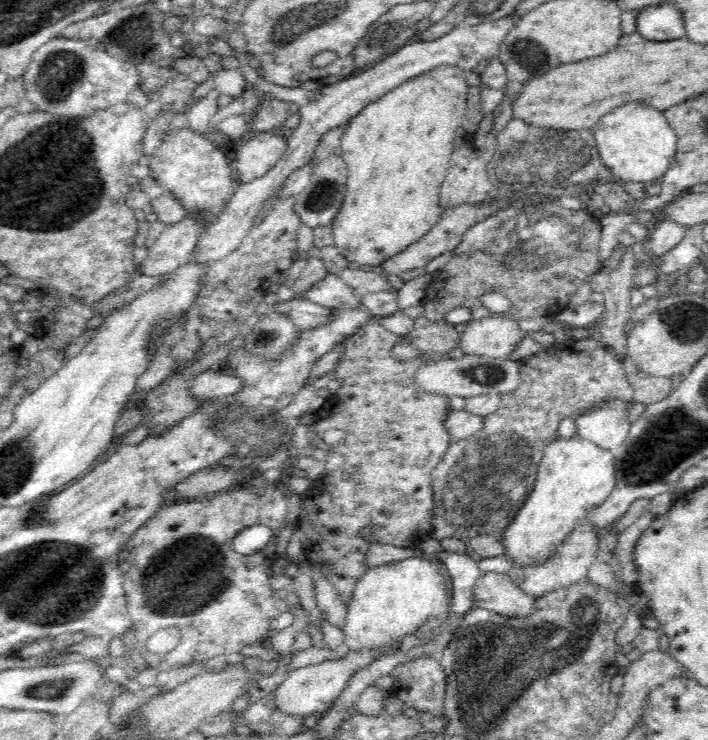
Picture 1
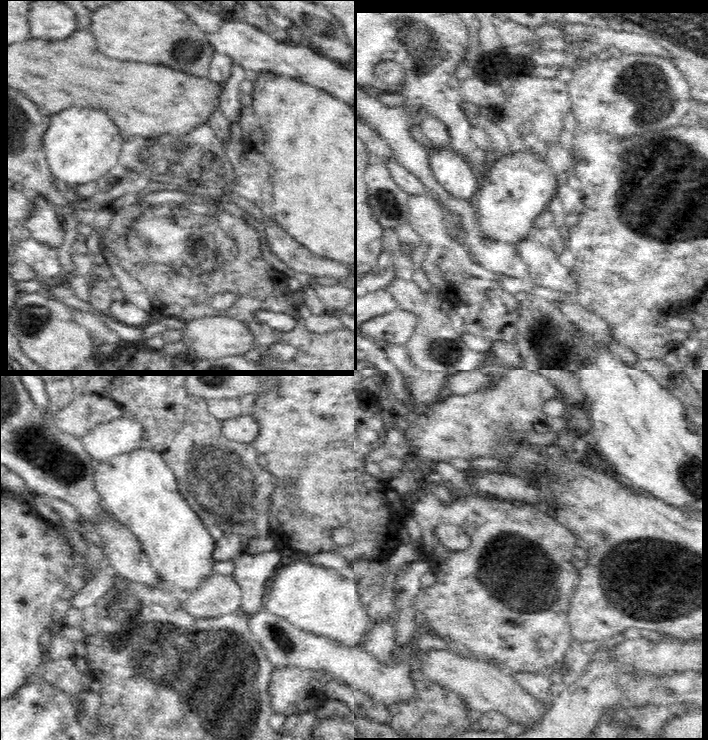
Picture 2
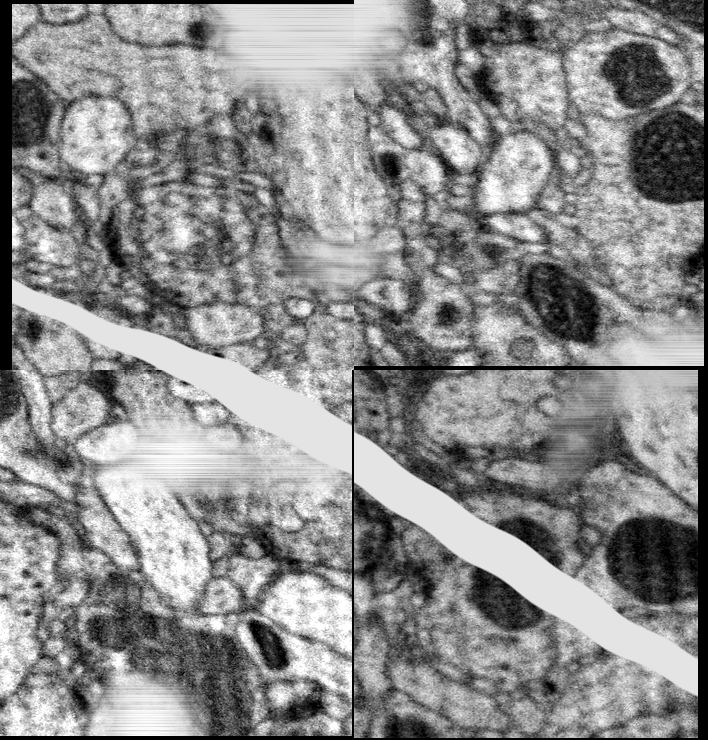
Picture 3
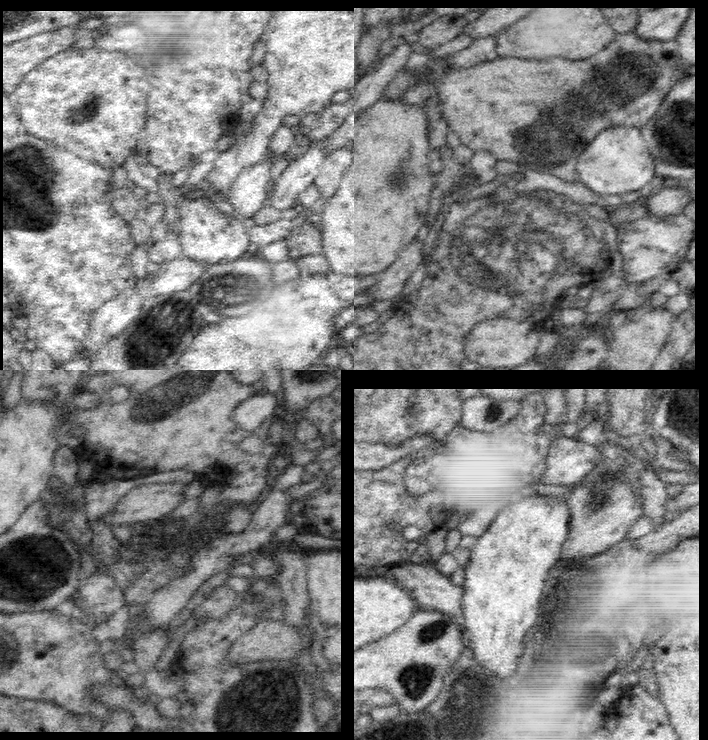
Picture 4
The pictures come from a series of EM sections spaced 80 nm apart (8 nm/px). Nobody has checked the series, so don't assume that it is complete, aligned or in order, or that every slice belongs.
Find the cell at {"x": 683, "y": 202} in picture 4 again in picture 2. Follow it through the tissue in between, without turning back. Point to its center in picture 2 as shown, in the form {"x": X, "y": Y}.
{"x": 43, "y": 227}

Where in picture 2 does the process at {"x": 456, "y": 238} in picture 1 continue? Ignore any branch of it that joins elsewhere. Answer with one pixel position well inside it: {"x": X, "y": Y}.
{"x": 296, "y": 258}

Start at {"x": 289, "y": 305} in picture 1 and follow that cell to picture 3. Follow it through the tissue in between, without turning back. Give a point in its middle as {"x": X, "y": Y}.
{"x": 386, "y": 293}

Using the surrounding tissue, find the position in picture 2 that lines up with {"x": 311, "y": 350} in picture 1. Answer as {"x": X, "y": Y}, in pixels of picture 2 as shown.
{"x": 398, "y": 362}

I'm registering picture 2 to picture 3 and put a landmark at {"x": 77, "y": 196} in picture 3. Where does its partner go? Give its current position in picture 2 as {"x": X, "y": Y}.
{"x": 66, "y": 205}

